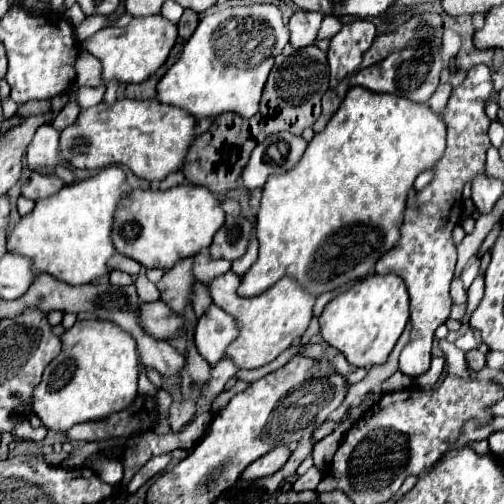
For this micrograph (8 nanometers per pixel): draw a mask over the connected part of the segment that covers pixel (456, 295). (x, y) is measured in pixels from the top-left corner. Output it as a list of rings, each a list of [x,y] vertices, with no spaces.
[[[454,279],[454,281],[452,281],[450,297],[452,297],[452,303],[454,303],[454,305],[464,305],[464,303],[466,303],[466,291],[464,291],[460,279]]]

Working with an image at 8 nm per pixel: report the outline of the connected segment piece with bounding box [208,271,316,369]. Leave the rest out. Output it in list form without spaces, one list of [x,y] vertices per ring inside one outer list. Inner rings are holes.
[[[230,271],[214,279],[208,285],[208,291],[212,301],[240,323],[240,335],[234,343],[230,343],[226,355],[242,369],[256,369],[262,367],[264,363],[274,361],[280,353],[284,353],[292,345],[294,339],[300,339],[306,333],[312,319],[316,295],[310,295],[306,289],[302,289],[296,279],[284,277],[260,297],[240,297],[236,293],[240,281],[242,279]]]

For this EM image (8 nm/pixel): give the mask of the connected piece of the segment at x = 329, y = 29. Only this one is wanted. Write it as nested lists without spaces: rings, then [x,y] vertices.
[[[326,15],[324,17],[324,21],[322,21],[322,25],[320,25],[320,31],[318,31],[318,37],[320,39],[330,39],[330,37],[334,37],[338,31],[340,31],[340,21],[334,17],[334,15]]]

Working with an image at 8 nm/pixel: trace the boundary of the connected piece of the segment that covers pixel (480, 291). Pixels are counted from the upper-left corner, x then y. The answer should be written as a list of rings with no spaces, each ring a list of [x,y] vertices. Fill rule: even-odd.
[[[480,273],[480,275],[474,279],[474,283],[470,285],[470,289],[468,289],[468,311],[466,311],[466,313],[472,313],[472,311],[478,307],[482,295],[484,295],[484,275]]]

